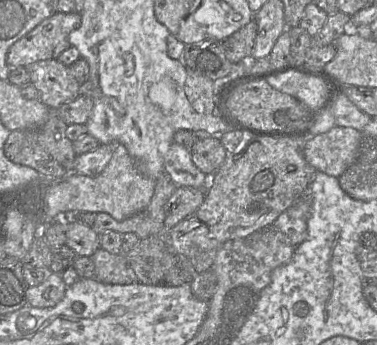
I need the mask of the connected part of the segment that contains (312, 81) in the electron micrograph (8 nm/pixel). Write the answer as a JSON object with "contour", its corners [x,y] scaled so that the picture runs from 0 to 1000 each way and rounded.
{"contour":[[[775,203],[719,220],[706,235],[724,255],[788,284],[822,316],[846,319],[875,290],[867,243],[849,223]]]}

